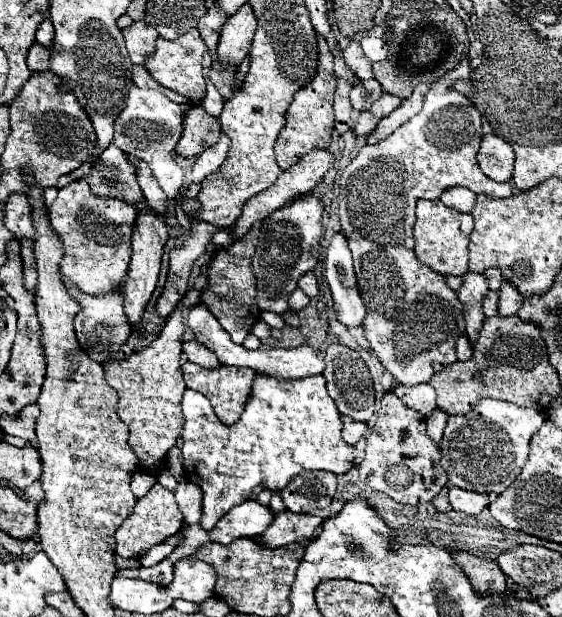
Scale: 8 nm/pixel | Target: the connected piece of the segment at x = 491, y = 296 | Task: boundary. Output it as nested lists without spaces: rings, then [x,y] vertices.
[[[488,291],[486,299],[484,299],[484,315],[486,317],[498,315],[498,293],[496,291]]]

